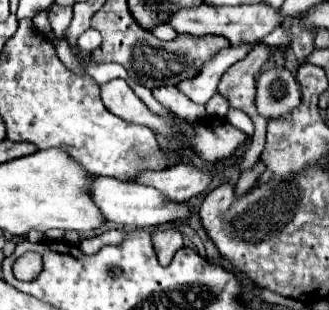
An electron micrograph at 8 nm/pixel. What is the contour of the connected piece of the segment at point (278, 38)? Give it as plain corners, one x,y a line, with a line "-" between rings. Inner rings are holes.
276,27
269,35
257,41
257,43
265,43
271,47
279,47
286,45
290,40
289,34
282,27

